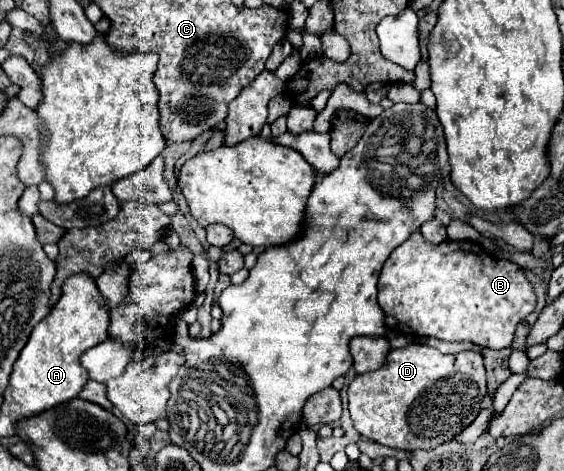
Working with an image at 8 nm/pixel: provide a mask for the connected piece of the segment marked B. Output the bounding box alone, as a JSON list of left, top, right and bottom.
[377,232,537,350]

